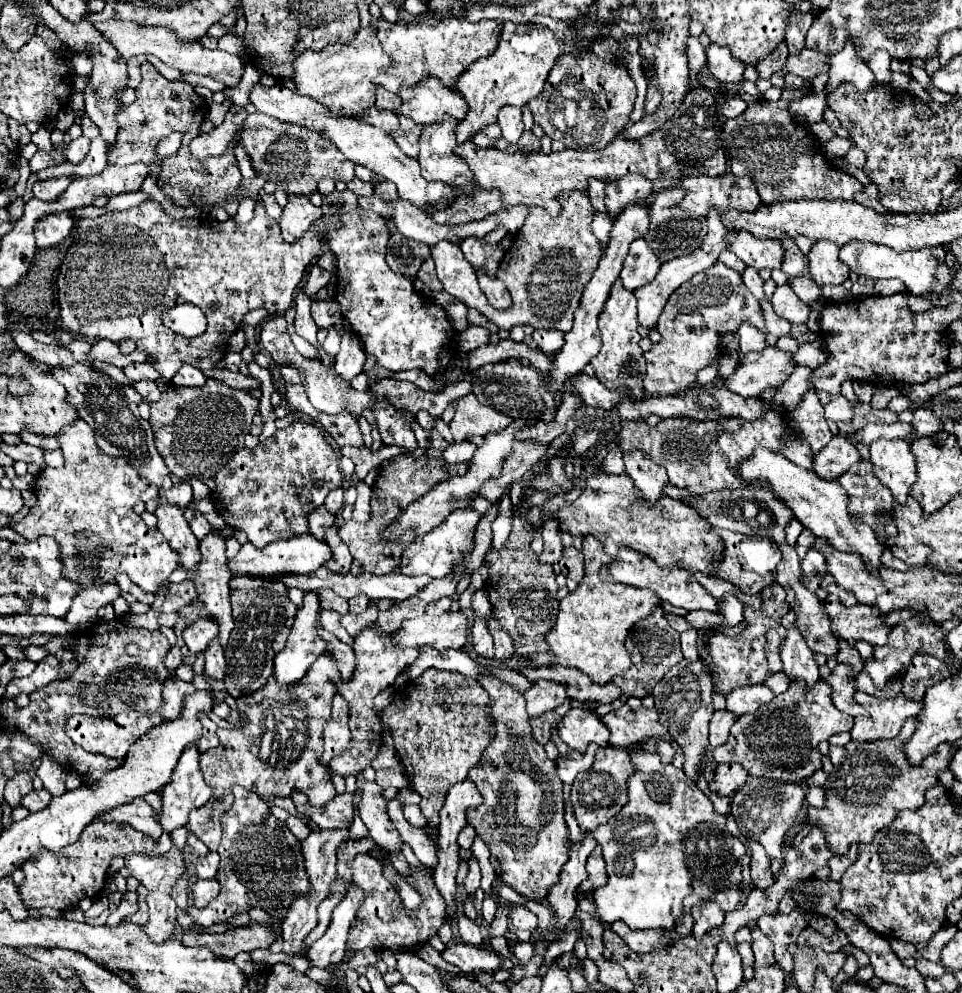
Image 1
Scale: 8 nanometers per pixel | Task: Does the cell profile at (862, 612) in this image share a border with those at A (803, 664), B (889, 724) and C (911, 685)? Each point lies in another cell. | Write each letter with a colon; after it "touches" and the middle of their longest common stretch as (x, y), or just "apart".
A: apart
B: apart
C: apart

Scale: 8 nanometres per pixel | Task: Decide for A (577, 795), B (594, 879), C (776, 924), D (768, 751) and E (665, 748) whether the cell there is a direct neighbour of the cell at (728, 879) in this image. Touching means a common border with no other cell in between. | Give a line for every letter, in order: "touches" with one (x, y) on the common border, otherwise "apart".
A: touches (625, 792)
B: touches (605, 870)
C: apart
D: apart
E: touches (660, 759)

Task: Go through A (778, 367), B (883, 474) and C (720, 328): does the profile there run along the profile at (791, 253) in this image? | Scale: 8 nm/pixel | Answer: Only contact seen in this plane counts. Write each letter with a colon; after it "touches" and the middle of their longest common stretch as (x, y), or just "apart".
A: apart
B: apart
C: apart

